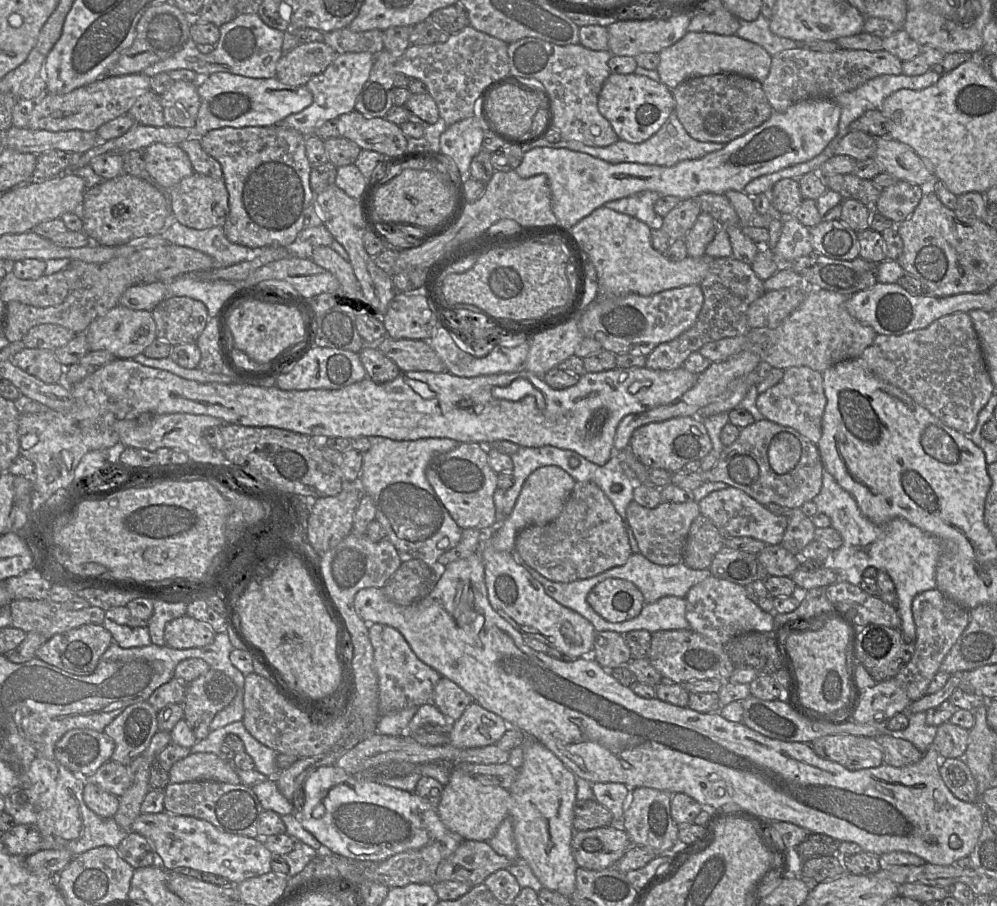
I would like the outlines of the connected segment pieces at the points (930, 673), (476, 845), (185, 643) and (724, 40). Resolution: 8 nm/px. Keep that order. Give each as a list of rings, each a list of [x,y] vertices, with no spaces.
[[[937,588],[917,594],[912,601],[916,626],[914,652],[910,661],[894,677],[911,702],[926,694],[927,687],[940,665],[969,623],[969,610],[949,599]]]
[[[464,840],[439,864],[432,884],[458,881],[474,887],[497,870],[508,869],[515,863],[497,854],[486,841]]]
[[[187,614],[170,621],[164,632],[166,645],[174,649],[198,648],[211,644],[216,633],[206,623]]]
[[[688,31],[679,41],[659,53],[657,72],[671,90],[683,81],[699,76],[733,73],[762,82],[767,78],[772,56],[761,46],[734,35]]]

